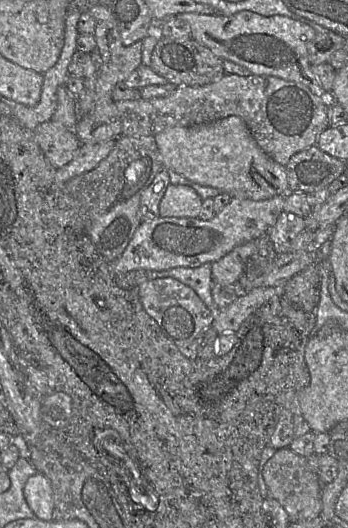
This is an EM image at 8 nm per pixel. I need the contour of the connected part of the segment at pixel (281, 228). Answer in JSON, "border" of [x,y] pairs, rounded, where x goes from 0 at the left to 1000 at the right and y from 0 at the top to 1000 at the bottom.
{"border":[[[810,402],[767,445],[796,481],[830,479],[851,449],[879,432],[876,415],[839,403]]]}

